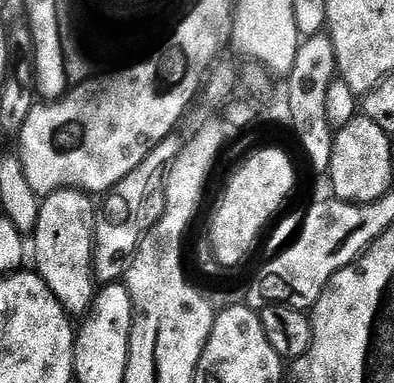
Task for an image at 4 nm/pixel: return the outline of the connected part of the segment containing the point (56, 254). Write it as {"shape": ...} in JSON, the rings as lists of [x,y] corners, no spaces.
{"shape":[[[60,190],[44,197],[41,224],[49,229],[36,237],[37,248],[41,251],[37,256],[41,263],[39,275],[45,279],[51,291],[57,293],[69,314],[83,311],[88,304],[90,307],[99,292],[93,259],[99,216],[98,213],[93,213],[93,204],[89,200],[93,201],[88,195],[76,190]]]}

